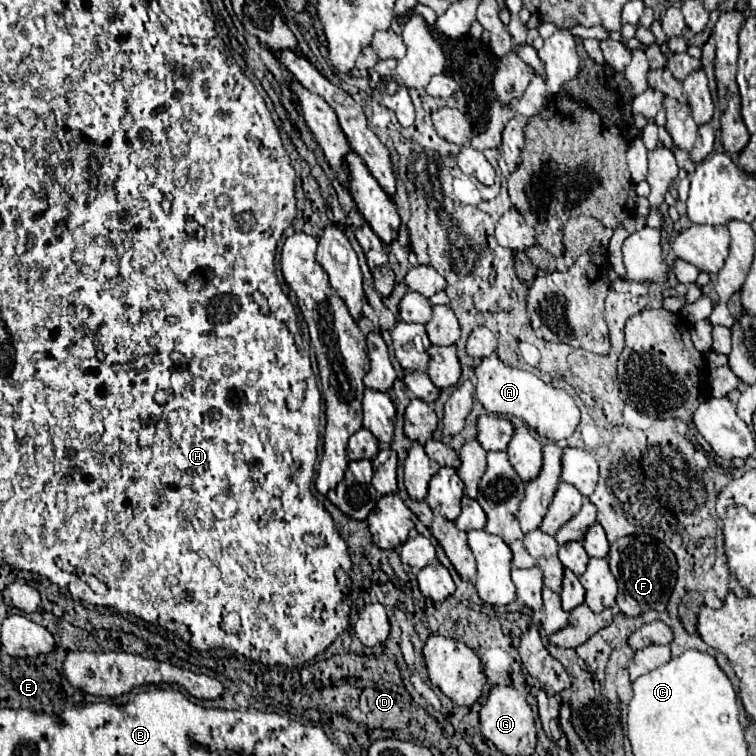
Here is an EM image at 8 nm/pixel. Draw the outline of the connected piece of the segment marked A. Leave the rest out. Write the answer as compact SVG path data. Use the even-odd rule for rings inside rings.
M498 356L484 358L476 366L474 372L476 372L476 380L478 380L476 398L488 412L514 414L520 420L524 420L530 428L534 428L540 436L554 440L554 442L570 438L574 434L574 430L580 422L580 410L578 410L574 398L566 390L546 384L536 374L530 374L530 372L524 372L518 368L510 368L504 362L500 362Z

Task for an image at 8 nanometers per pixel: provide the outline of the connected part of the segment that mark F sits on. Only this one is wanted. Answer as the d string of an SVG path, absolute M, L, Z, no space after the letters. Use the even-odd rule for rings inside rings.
M648 534L624 536L610 544L610 554L606 560L610 564L612 576L618 582L616 604L622 614L638 616L646 610L662 612L666 608L670 592L676 584L676 558L666 544Z

